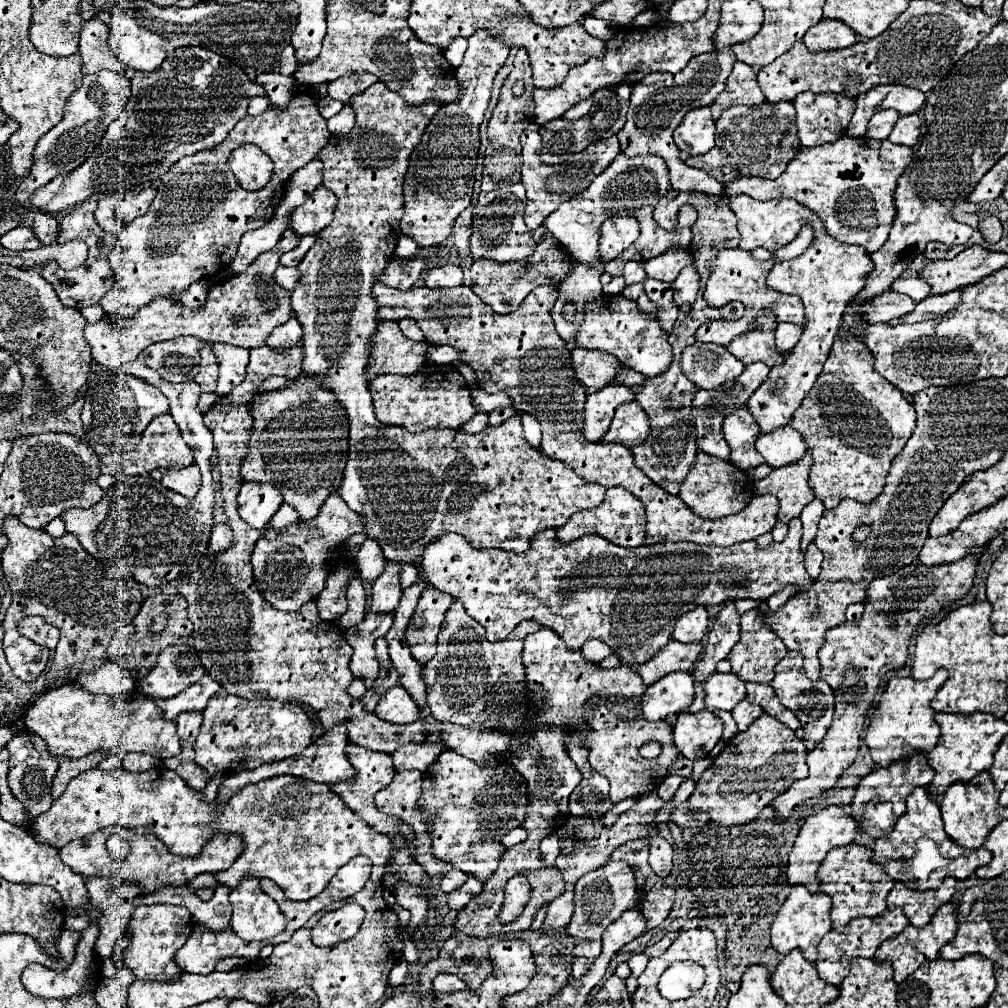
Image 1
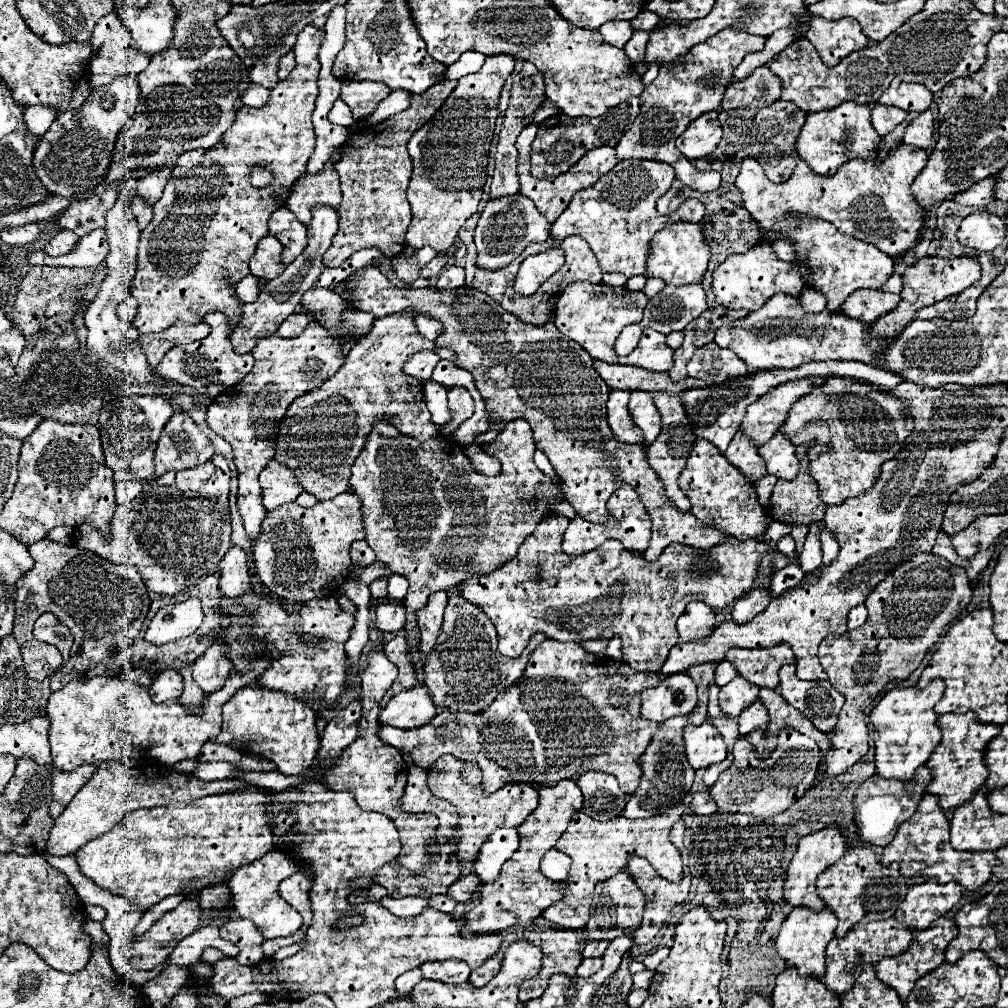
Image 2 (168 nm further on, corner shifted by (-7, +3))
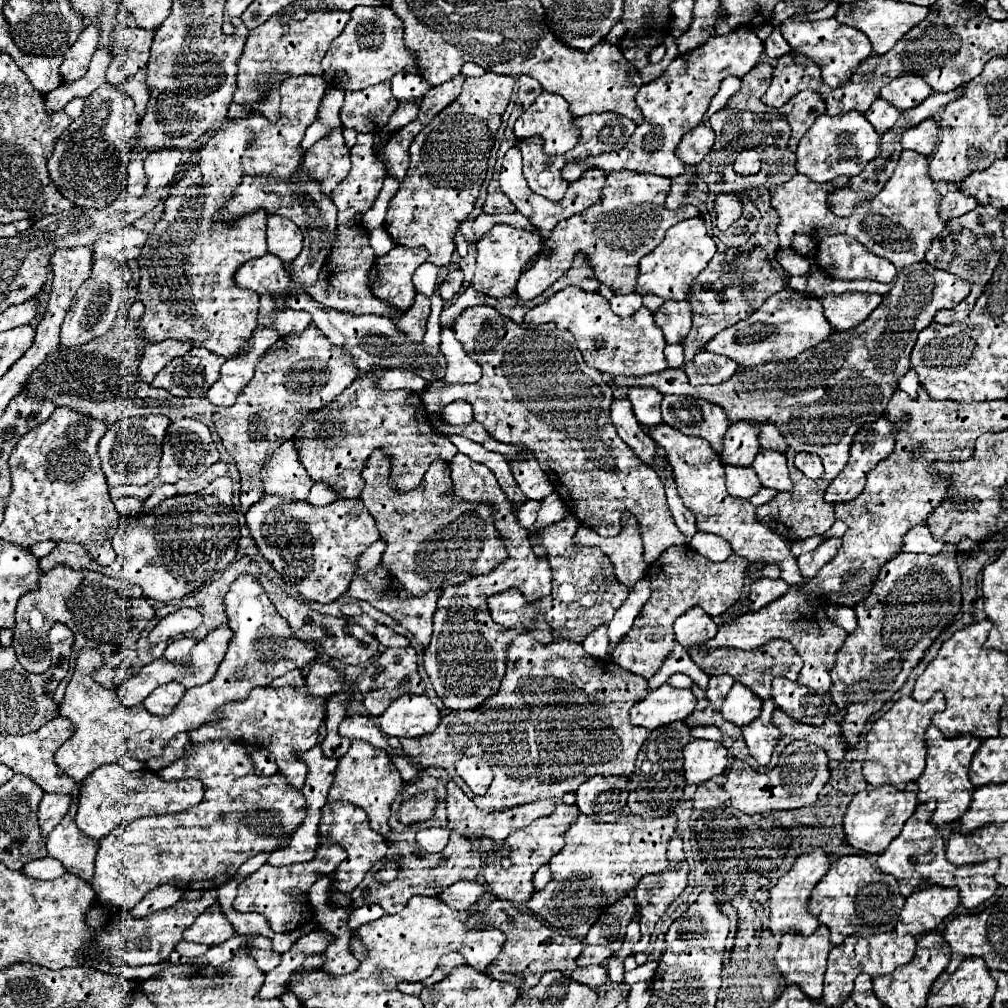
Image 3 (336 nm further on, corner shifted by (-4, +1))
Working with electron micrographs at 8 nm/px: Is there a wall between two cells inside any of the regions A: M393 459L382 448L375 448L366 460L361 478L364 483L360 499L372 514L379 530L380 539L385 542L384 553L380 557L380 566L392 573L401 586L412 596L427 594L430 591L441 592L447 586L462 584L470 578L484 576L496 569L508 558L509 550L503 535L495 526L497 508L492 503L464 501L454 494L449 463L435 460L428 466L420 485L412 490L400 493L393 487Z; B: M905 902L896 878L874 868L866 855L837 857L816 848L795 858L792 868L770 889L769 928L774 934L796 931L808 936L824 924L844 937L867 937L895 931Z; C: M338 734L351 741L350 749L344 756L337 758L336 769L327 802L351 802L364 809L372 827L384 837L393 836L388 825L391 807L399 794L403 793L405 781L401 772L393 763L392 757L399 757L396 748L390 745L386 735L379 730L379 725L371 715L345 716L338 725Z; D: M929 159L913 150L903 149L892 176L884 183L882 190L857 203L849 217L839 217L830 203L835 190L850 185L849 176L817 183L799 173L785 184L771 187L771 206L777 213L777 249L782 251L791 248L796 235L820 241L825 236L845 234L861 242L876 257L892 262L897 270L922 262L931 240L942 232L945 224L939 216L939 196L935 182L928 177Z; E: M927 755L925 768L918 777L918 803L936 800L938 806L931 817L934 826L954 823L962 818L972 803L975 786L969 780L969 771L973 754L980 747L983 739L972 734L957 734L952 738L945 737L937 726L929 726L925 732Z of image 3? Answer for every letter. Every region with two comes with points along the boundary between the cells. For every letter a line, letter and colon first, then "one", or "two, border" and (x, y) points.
A: one
B: two, border (832, 856), (829, 868), (813, 886), (807, 903), (807, 909), (819, 924)
C: two, border (351, 741), (367, 741), (381, 747), (391, 757)
D: one
E: one

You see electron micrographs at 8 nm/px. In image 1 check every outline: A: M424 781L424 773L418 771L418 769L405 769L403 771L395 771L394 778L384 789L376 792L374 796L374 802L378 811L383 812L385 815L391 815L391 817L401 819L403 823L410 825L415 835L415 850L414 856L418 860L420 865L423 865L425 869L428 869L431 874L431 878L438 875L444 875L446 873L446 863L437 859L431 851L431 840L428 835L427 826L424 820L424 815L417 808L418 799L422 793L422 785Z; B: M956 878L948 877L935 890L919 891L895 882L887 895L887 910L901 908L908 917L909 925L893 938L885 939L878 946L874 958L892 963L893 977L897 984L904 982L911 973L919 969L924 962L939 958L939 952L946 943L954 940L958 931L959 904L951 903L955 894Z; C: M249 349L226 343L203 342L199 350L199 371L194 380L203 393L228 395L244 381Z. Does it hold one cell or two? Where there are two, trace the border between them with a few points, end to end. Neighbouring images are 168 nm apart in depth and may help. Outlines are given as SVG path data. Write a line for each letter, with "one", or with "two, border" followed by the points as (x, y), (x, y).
A: one
B: two, border (949, 902), (942, 905), (925, 925), (917, 927), (911, 923), (909, 924)
C: two, border (213, 344), (212, 352), (215, 355), (218, 366), (217, 391)

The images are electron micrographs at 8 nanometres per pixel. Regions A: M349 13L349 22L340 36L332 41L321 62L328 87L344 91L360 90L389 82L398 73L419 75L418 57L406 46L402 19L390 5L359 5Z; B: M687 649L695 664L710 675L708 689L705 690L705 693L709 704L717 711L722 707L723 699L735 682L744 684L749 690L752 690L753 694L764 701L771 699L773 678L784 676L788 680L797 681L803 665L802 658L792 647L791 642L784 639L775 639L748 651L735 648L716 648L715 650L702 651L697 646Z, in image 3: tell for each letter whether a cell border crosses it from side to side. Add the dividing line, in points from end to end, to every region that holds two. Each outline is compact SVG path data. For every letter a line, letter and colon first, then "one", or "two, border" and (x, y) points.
A: one
B: two, border (710, 677), (714, 674), (728, 674), (735, 681)

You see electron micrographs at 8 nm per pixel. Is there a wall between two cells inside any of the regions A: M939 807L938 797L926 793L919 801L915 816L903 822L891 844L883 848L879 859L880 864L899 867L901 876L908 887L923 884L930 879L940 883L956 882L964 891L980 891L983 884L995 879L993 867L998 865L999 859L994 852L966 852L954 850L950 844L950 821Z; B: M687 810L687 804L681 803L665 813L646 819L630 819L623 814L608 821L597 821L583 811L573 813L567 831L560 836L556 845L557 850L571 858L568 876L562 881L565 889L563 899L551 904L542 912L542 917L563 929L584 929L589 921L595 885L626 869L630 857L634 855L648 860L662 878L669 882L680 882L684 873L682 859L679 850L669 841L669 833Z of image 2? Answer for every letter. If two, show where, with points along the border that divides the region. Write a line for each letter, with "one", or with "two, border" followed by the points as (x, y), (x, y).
A: one
B: one

